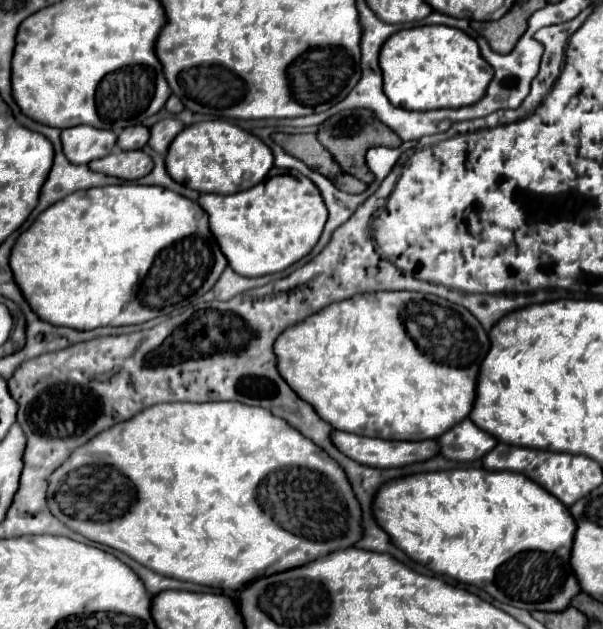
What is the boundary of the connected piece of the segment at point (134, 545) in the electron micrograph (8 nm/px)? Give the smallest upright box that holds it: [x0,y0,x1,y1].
[46,402,364,590]

